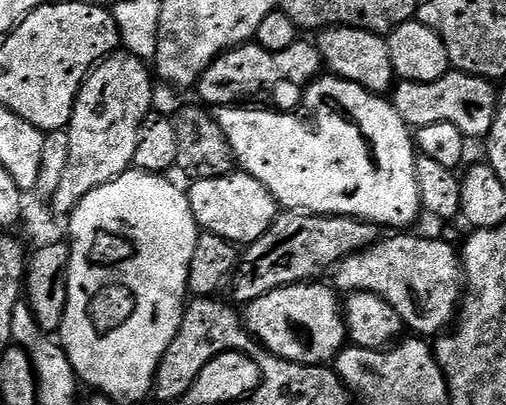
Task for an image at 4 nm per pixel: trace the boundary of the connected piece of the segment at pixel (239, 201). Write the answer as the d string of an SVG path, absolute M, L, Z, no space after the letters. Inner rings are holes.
M233 171L218 179L192 181L189 186L186 192L196 224L203 232L218 235L237 247L247 247L262 239L278 215L278 202L270 190L243 171Z

